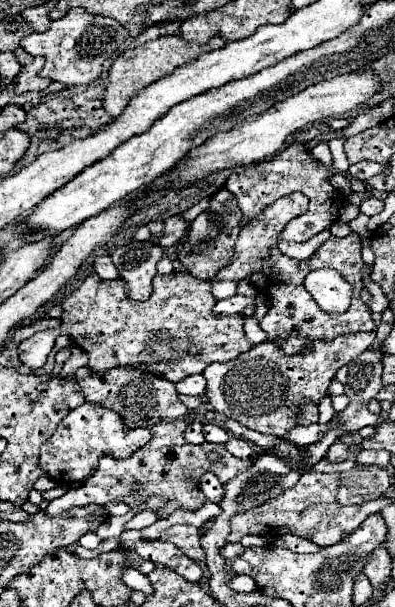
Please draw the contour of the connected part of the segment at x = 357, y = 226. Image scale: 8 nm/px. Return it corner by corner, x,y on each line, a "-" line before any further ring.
360,213
360,216
358,218
355,218
351,222
349,222
350,227
352,228
353,232
356,232
359,234
361,238
361,244
362,246
369,246
371,247
371,240
370,237
372,233
367,229
367,224
370,220
369,216
366,216
365,214

